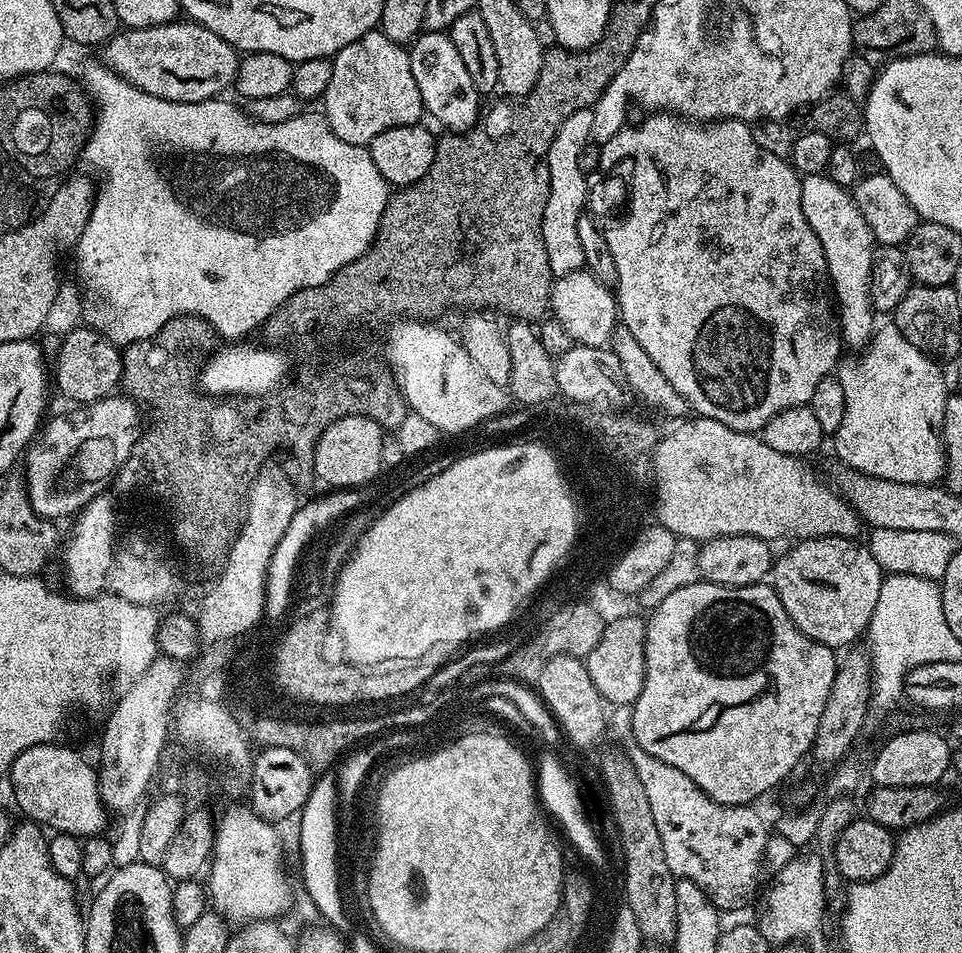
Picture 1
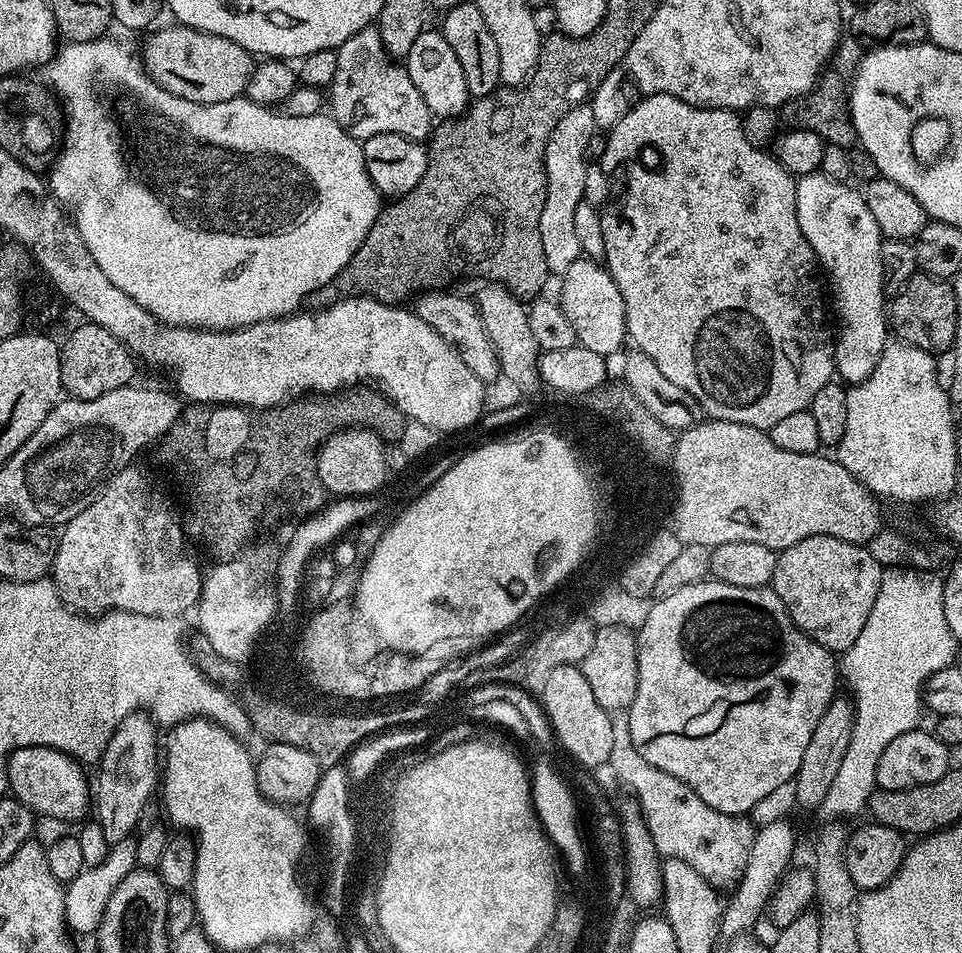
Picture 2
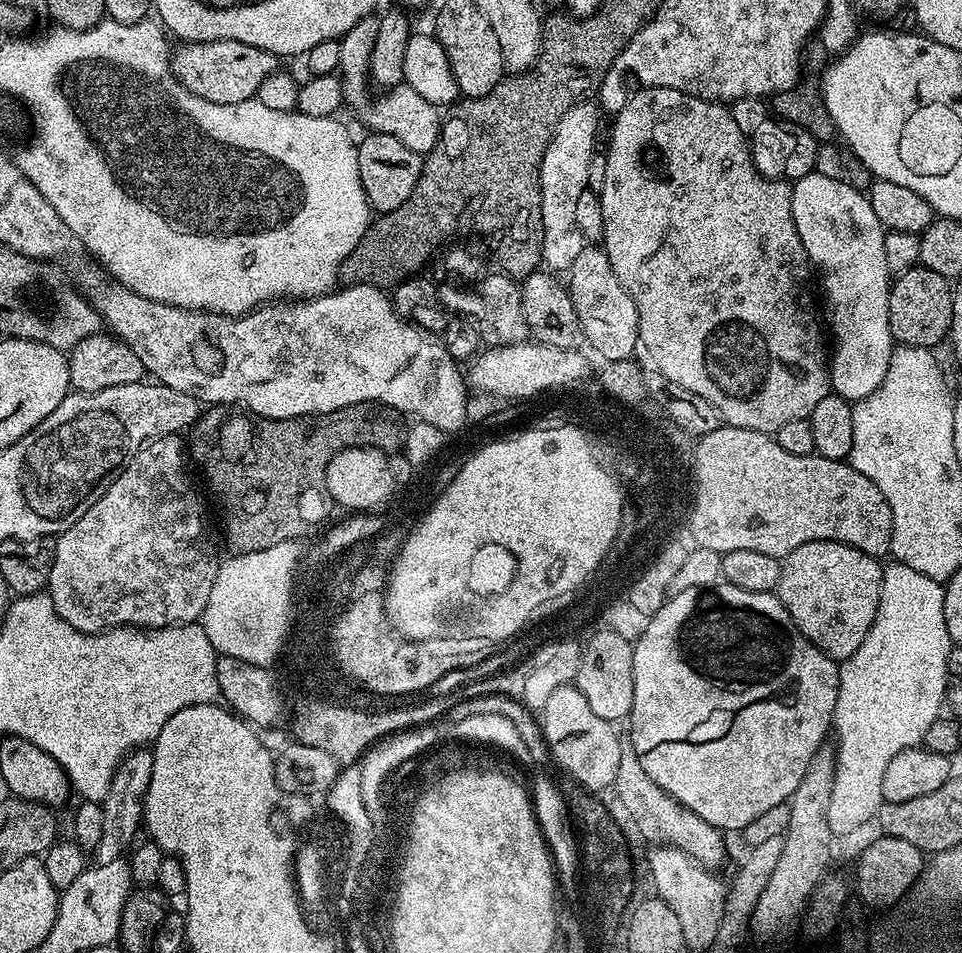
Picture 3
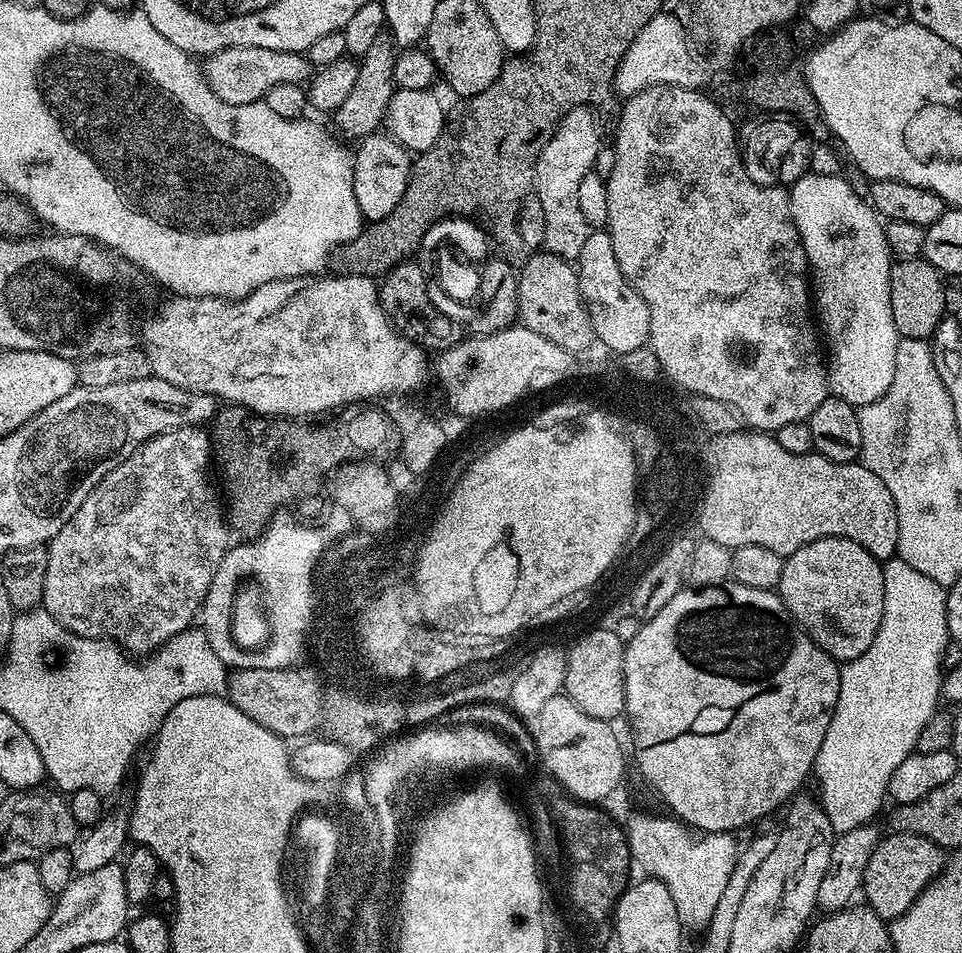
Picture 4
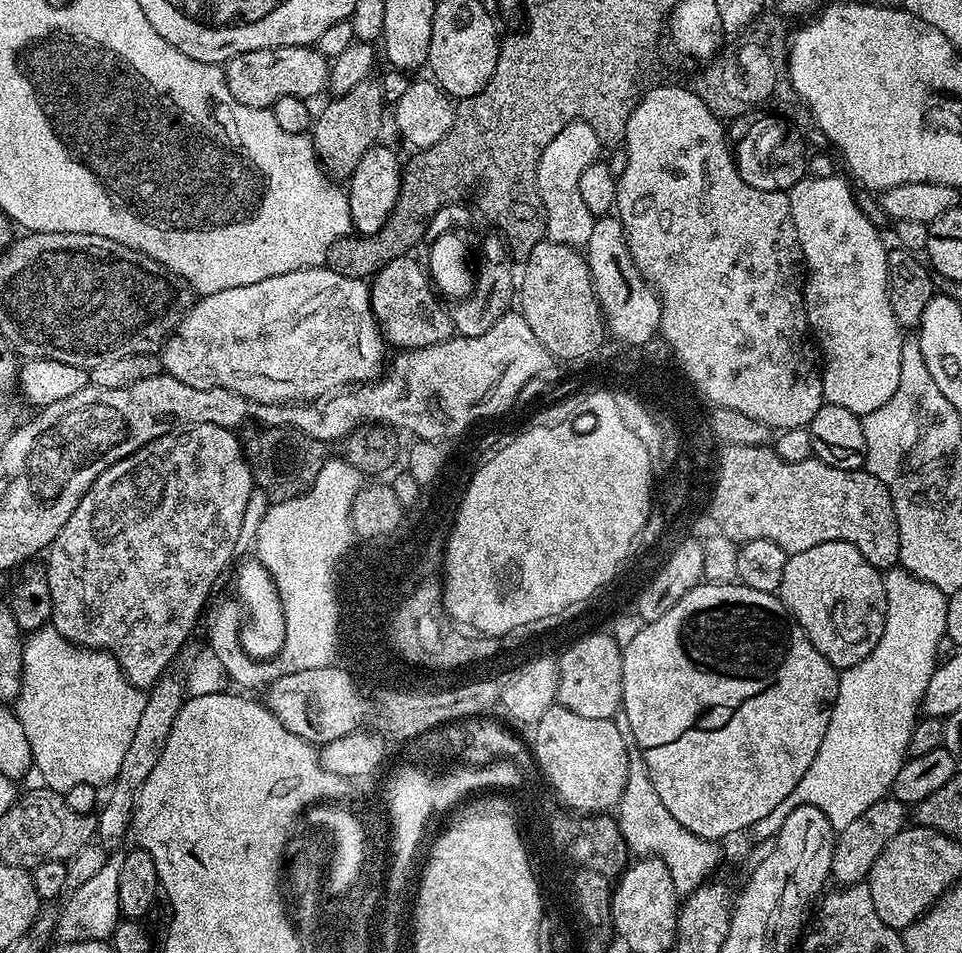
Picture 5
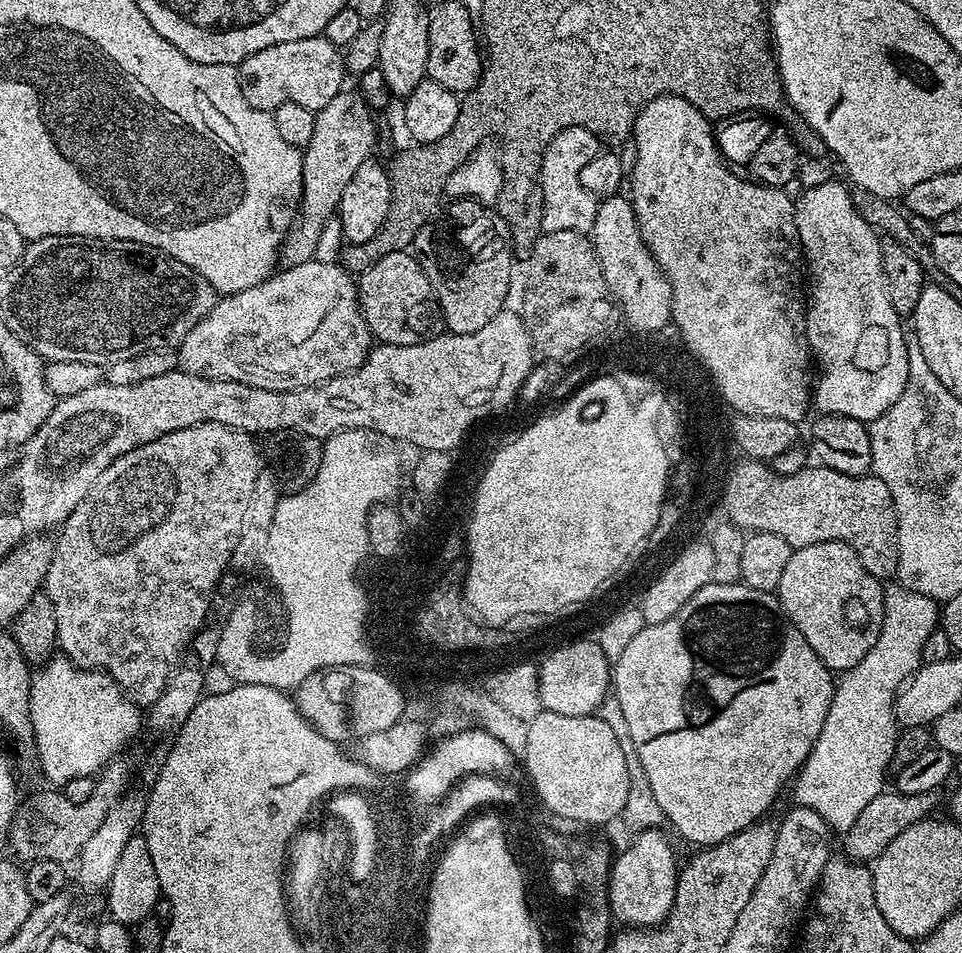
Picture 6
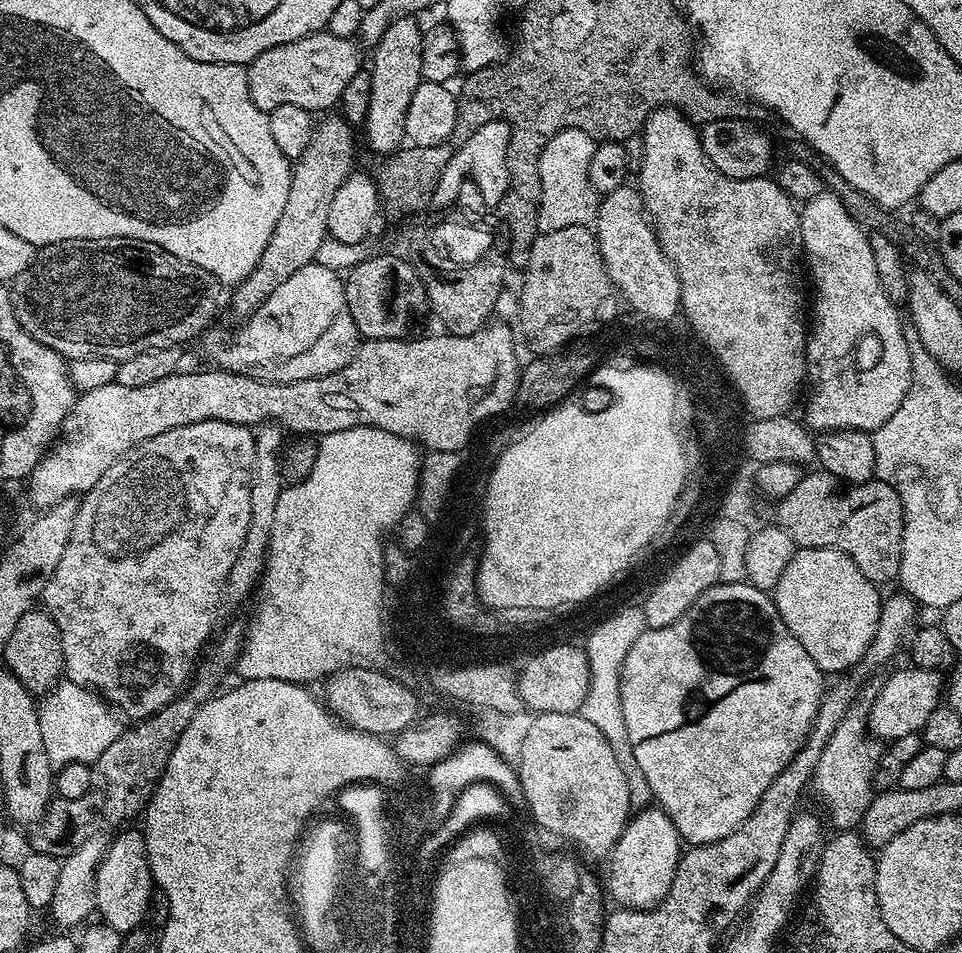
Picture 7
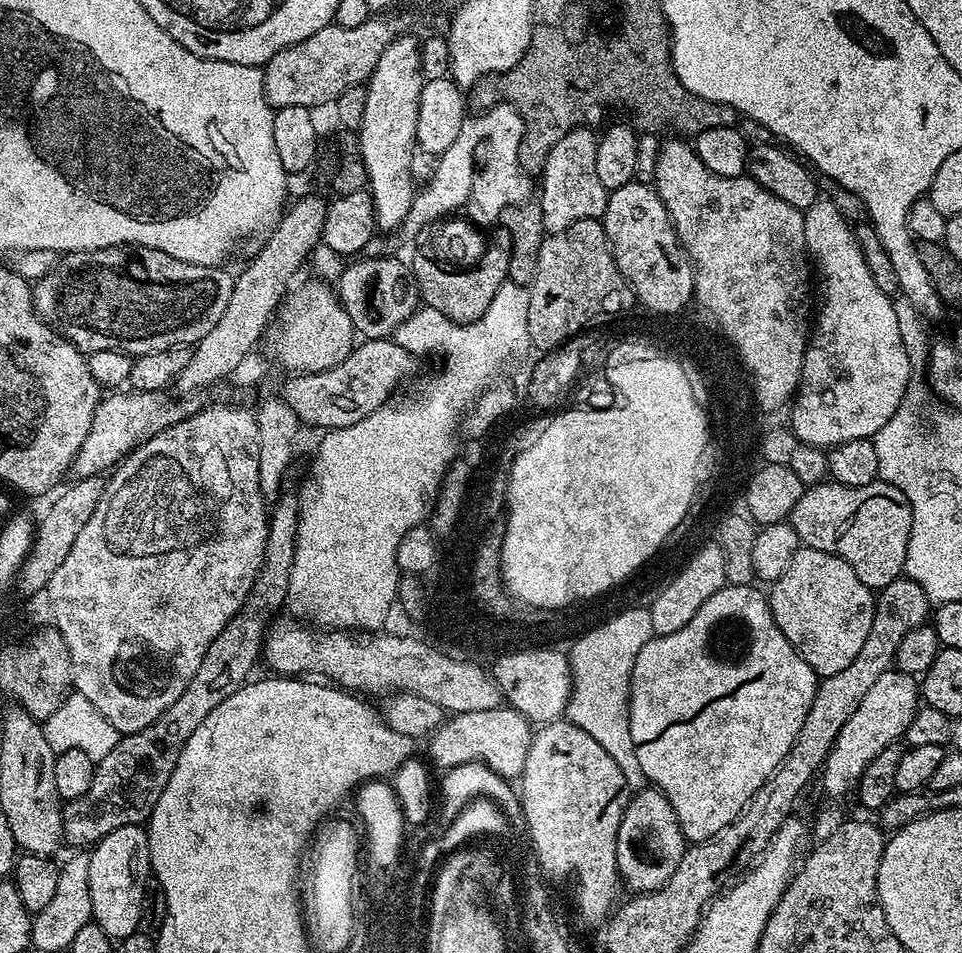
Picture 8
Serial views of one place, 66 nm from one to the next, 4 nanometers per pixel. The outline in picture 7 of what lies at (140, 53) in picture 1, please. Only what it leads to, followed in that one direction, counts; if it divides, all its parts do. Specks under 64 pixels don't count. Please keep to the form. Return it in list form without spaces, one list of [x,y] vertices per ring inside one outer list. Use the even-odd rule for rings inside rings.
[[[327,30],[274,46],[247,65],[250,98],[258,110],[267,113],[278,106],[302,106],[313,114],[327,113],[341,103],[346,86],[362,69],[360,52],[361,45],[355,39],[338,38]]]

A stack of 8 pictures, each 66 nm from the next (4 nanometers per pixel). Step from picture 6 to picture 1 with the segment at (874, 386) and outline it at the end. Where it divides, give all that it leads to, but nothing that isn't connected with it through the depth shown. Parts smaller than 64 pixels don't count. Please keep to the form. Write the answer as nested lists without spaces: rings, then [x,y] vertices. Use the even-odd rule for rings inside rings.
[[[827,174],[805,176],[800,185],[806,222],[810,222],[810,228],[814,234],[818,234],[818,242],[822,242],[843,343],[855,350],[863,349],[872,339],[878,324],[877,313],[872,307],[872,231],[862,210],[858,210],[855,195],[849,189],[838,186],[838,182],[834,182]]]

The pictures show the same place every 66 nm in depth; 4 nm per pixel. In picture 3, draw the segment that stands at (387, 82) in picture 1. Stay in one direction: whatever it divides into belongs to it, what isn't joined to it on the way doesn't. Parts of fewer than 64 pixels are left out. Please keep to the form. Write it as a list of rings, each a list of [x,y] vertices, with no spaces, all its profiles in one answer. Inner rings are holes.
[[[373,14],[354,22],[346,35],[339,39],[342,58],[340,59],[339,80],[344,88],[344,99],[347,107],[352,107],[360,115],[360,120],[365,124],[365,129],[373,132],[385,132],[398,142],[410,146],[410,150],[427,154],[436,144],[436,139],[440,137],[440,125],[442,116],[437,105],[426,102],[422,94],[415,90],[410,90],[406,83],[398,85],[396,88],[390,88],[379,93],[377,100],[368,100],[368,88],[370,81],[368,79],[368,59],[370,50],[374,46],[374,38],[378,38],[378,22],[380,16]]]

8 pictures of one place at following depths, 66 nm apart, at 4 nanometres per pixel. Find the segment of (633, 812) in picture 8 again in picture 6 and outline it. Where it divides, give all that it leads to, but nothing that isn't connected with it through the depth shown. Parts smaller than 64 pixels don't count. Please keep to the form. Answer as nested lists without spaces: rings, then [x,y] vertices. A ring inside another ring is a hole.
[[[655,828],[635,833],[632,841],[625,846],[624,853],[613,859],[606,895],[608,909],[612,911],[612,919],[617,925],[632,930],[655,928],[668,917],[674,906],[678,863],[672,857],[672,848],[662,833]]]

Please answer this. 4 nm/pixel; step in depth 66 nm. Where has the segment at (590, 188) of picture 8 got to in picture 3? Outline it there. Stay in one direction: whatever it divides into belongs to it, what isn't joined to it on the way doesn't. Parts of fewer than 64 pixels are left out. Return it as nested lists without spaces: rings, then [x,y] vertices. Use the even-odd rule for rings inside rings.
[[[581,102],[570,106],[566,114],[554,126],[554,134],[546,146],[546,154],[542,158],[540,167],[540,193],[542,194],[542,254],[540,255],[543,267],[553,274],[567,273],[568,268],[582,254],[586,241],[582,230],[578,230],[576,221],[576,204],[578,198],[589,187],[588,175],[592,172],[592,151],[596,148],[596,131],[600,128],[602,112],[595,103]]]

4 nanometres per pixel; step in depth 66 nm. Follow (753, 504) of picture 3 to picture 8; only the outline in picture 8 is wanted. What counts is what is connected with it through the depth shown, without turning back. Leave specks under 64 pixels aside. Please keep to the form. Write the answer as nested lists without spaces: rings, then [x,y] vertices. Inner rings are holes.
[[[876,479],[870,486],[846,486],[835,482],[821,482],[805,487],[802,498],[794,506],[790,523],[798,534],[801,545],[842,558],[862,578],[867,588],[879,590],[890,582],[901,579],[906,562],[906,546],[910,542],[912,511],[902,490]]]

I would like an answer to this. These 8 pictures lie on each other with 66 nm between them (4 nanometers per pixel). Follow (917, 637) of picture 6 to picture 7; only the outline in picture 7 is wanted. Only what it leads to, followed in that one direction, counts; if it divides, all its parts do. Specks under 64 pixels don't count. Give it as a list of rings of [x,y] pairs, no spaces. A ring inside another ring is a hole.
[[[863,715],[845,716],[844,721],[834,730],[830,742],[826,742],[822,758],[812,775],[810,788],[813,793],[816,791],[820,795],[820,800],[824,803],[833,826],[836,827],[834,829],[855,829],[866,814],[874,795],[872,778],[880,750],[881,745],[866,735],[866,720]]]

